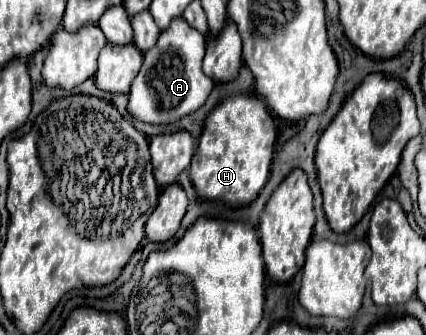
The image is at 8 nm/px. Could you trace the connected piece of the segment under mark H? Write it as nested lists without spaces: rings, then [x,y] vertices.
[[[232,95],[218,103],[206,117],[198,151],[190,165],[190,179],[198,197],[246,207],[268,181],[274,141],[276,123],[260,97]]]

